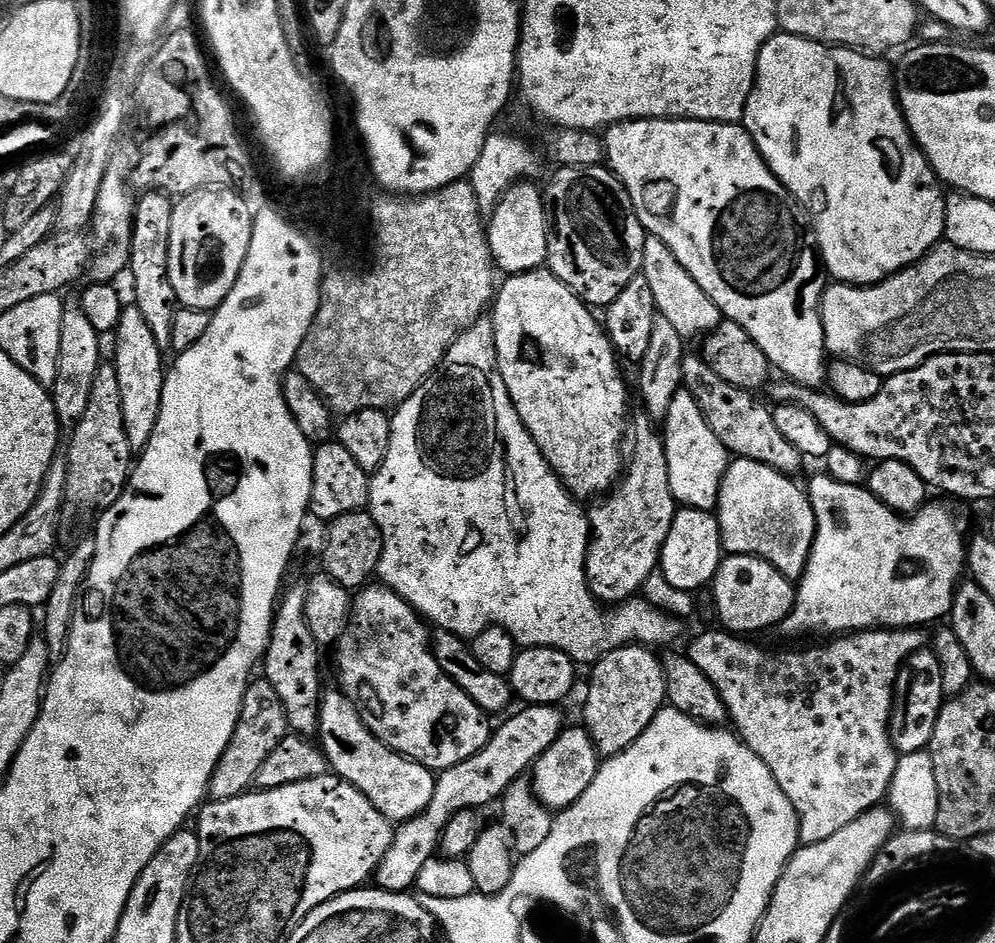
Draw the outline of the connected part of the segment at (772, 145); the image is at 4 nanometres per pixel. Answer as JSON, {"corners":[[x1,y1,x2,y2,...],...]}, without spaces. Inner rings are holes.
{"corners":[[777,34,764,43,760,56,756,60,756,84,752,88,750,98,746,102,743,126,750,138,758,146,760,157,766,166,780,179,783,188,787,188,796,199,797,204,806,213,810,227,816,237,816,246,820,253,823,267,833,281,863,286,877,284,895,272,917,264,936,244,941,243,944,236,944,202,945,189,936,179,936,172,924,156,924,152,913,138,900,104,896,100,894,72,884,58,872,54,856,52,852,48,831,48,829,44,819,44,801,36]]}

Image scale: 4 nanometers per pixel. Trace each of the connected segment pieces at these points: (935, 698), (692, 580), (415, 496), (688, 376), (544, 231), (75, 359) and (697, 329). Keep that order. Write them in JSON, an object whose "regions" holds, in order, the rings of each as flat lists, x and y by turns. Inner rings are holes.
{"regions":[[[925,646,902,665,896,679,896,690,892,701,892,719,888,733,892,739,892,745,900,756,923,752,931,745,934,738,934,726,938,726,938,714,942,710,945,699,942,690,942,666,938,666,938,658,931,647]],[[681,507,670,526,670,534,666,534,666,542,662,546,658,570,666,578,666,582,678,586,678,590,686,590,696,594,699,593,699,588,707,589,711,585,724,555,724,544,720,540,720,524,716,521,715,515,697,508]],[[481,318,481,319,478,319,478,320,476,320,476,321,474,321,474,322,473,322,473,323,472,323,472,324,471,324,471,326,469,326,469,328,468,328,468,329,467,329,467,330,466,330,466,331,465,331,465,332,463,332,463,334,461,334,461,336,459,336,459,337,458,337,458,339,457,339,457,340,456,340,456,341,455,341,455,342,454,342,454,343,452,343,452,345,450,345,450,346,449,346,449,348,448,348,448,349,447,349,447,350,446,350,446,354,445,354,445,355,444,355,444,361,443,361,443,362,442,362,442,363,441,363,441,364,439,364,439,365,438,365,438,366,437,366,437,368,436,368,436,369,435,369,435,370,433,370,433,372,432,372,432,373,430,373,430,374,429,374,429,375,428,375,428,377,427,377,427,378,425,378,425,379,424,379,424,380,423,380,423,381,422,381,422,383,421,383,421,384,420,384,420,385,419,385,419,386,418,386,418,390,414,390,414,394,410,394,410,398,406,398,406,399,405,399,405,400,403,400,403,401,402,401,402,403,400,403,400,404,399,404,399,406,398,406,398,407,397,407,397,408,396,408,396,409,395,409,395,411,393,411,393,412,392,412,392,413,391,413,391,416,390,416,390,419,391,419,391,422,392,422,392,429,391,429,391,430,390,430,390,446,389,446,389,447,388,447,388,449,387,449,387,450,386,450,386,458,385,458,385,459,384,459,384,461,383,461,383,462,382,462,382,466,381,466,381,467,380,467,380,468,378,468,378,469,376,469,376,471,375,471,375,472,373,472,373,473,371,473,371,476,370,476,370,494,369,494,369,495,368,495,368,507,367,507,367,511,369,511,369,512,371,512,371,514,372,514,372,517,373,517,373,518,374,518,374,522,375,522,375,523,376,523,376,525,377,525,377,526,378,526,378,530,379,530,379,531,380,531,380,533,381,533,381,534,382,534,382,542,383,542,383,543,384,543,384,545,383,545,383,546,382,546,382,558,381,558,381,559,380,559,380,561,379,561,379,562,378,562,378,566,377,566,377,567,376,567,376,571,377,571,377,573,378,573,378,580,379,580,379,583,381,583,381,584,383,584,383,585,384,585,384,587,385,587,385,588,388,588,388,589,390,589,390,590,391,590,391,591,392,591,392,592,396,592,396,593,397,593,397,594,399,594,399,595,400,595,400,597,401,597,401,598,403,598,403,599,404,599,404,601,405,601,405,602,406,602,406,603,408,603,408,604,409,604,409,605,410,605,410,606,411,606,411,607,412,607,412,608,413,608,413,609,414,609,414,610,415,610,415,612,419,612,419,613,420,613,420,615,421,615,421,617,423,617,423,619,424,619,424,620,425,620,425,621,427,621,427,623,428,623,428,624,429,624,429,625,432,625,432,624,437,624,437,625,436,625,436,626,435,626,435,627,436,627,436,628,437,628,437,629,440,629,440,630,443,630,443,631,445,631,445,632,452,632,452,633,453,633,453,634,455,634,455,636,463,636,463,637,465,637,465,638,471,638,471,637,474,637,474,636,477,636,477,634,479,634,479,632,481,632,481,631,482,631,482,630,486,630,486,629,487,629,487,628,488,628,488,627,490,627,490,626,491,626,491,625,492,625,492,624,497,624,497,626,499,626,499,628,504,628,504,629,505,629,505,630,507,630,507,632,508,632,508,633,509,633,509,634,510,634,510,635,511,635,511,636,512,636,512,637,513,637,513,638,515,638,515,640,516,640,516,642,517,642,517,645,520,645,520,646,523,646,523,647,524,647,524,648,553,648,553,649,554,649,554,650,562,650,562,651,563,651,563,652,565,652,565,654,567,654,567,656,568,656,568,657,569,657,569,658,571,658,571,660,572,660,572,663,573,663,573,664,575,664,575,665,577,665,577,666,583,666,583,664,585,664,585,666,591,666,591,665,593,665,593,664,595,664,595,663,596,663,596,661,597,661,597,660,599,660,599,659,600,659,600,657,601,657,601,656,605,656,605,654,606,654,606,653,608,653,608,652,613,652,613,650,615,650,615,649,616,649,616,648,623,648,623,647,624,647,624,645,625,645,625,644,630,644,630,643,633,643,633,642,635,642,635,643,638,643,638,644,643,644,643,645,645,645,645,646,651,646,651,647,652,647,652,648,653,648,653,649,656,649,656,650,661,650,661,649,660,649,660,648,664,648,664,647,665,647,665,648,664,648,664,649,667,649,667,648,668,648,668,647,669,647,669,646,672,646,672,645,668,645,668,646,667,646,667,644,672,644,672,643,674,643,674,642,675,642,675,640,676,640,676,639,678,639,678,638,679,638,679,636,680,636,680,635,682,635,682,634,683,634,683,632,684,632,684,624,685,624,685,621,684,621,684,620,683,620,683,619,681,619,681,617,678,617,678,616,667,616,667,614,666,614,666,613,665,613,665,612,663,612,663,611,662,611,662,610,658,610,658,609,657,609,657,608,655,608,655,607,654,607,654,606,653,606,653,604,651,604,651,603,650,603,650,602,646,602,646,601,645,601,645,600,643,600,643,599,642,599,642,598,633,598,633,599,630,599,630,600,626,600,626,601,624,601,624,603,622,603,622,604,618,604,618,605,615,605,615,606,612,606,612,607,609,607,609,608,607,608,607,607,604,607,604,606,601,606,601,605,600,605,600,604,599,604,599,603,598,603,598,601,597,601,597,599,596,599,596,597,595,597,595,596,593,596,593,595,592,595,592,591,590,591,590,589,589,589,589,588,588,588,588,542,589,542,589,539,590,539,590,529,589,529,589,527,588,527,588,513,587,513,587,511,585,511,585,509,584,509,584,508,583,508,583,507,582,507,582,508,581,508,581,509,580,509,580,508,579,508,579,506,578,506,578,505,576,505,576,504,579,504,579,503,577,503,577,501,576,501,576,500,575,500,575,499,574,499,574,497,573,497,573,495,572,495,572,493,571,493,571,492,569,492,569,491,568,491,568,489,567,489,567,488,565,488,565,487,564,487,564,483,563,483,563,482,562,482,562,481,560,481,560,480,559,480,559,478,558,478,558,477,557,477,557,476,556,476,556,473,555,473,555,472,553,472,553,471,552,471,552,467,550,467,550,466,549,466,549,464,548,464,548,463,547,463,547,462,546,462,546,458,545,458,545,457,544,457,544,456,543,456,543,455,542,455,542,453,540,453,540,451,539,451,539,450,538,450,538,446,537,446,537,445,536,445,536,443,535,443,535,442,534,442,534,438,533,438,533,437,532,437,532,436,531,436,531,434,530,434,530,433,529,433,529,432,528,432,528,431,527,431,527,430,526,430,526,426,525,426,525,425,524,425,524,423,523,423,523,422,521,422,521,421,520,421,520,419,519,419,519,418,518,418,518,410,514,410,514,406,513,406,513,405,512,405,512,399,511,399,511,398,510,398,510,394,509,394,509,393,508,393,508,391,507,391,507,390,506,390,506,382,502,382,502,374,501,374,501,373,500,373,500,367,499,367,499,366,498,366,498,365,496,365,496,343,495,343,495,342,494,342,494,334,493,334,493,333,492,333,492,322,491,322,491,319,488,319,488,318]],[[685,355,681,381,683,391,690,393,694,402,698,402,706,418,706,426,714,430,718,442,726,446,729,454,742,460,762,462,778,470,783,476,799,477,800,467,806,464,805,457,798,450,794,450,794,445,786,442,785,436,778,431,778,426,774,426,771,407,763,408,755,400,757,397,753,393,738,386,730,386,730,382,718,378,718,374,714,374,714,370,710,370,710,366,706,366,706,362,699,355]],[[521,182,509,186,496,207,491,209,492,221,489,219,486,224,492,263,508,276,535,272,543,269,548,262,550,212,545,205,541,189,536,189,534,185,532,182]],[[79,306,65,307,62,314,62,342,58,342,56,380,50,386,54,410,61,425,76,425,86,410,86,402,90,402,90,386,94,384,94,374,102,363,100,340,101,333,96,332,94,326,90,326,86,314,82,314]],[[645,235,642,274,646,282,650,282,650,294,654,294,657,313,666,317,670,326,674,326,674,330,678,330,680,336,703,338,720,325,722,317,718,306,714,306,706,290,702,290,702,286,698,286,698,282,690,278,690,274,681,266,678,258,674,258,670,246,666,246,666,242,662,242,656,236]]]}

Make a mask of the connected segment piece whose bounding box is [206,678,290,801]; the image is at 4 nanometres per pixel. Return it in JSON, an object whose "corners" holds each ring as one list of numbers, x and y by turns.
{"corners":[[253,679,244,691,240,717,234,726,234,734,230,738,222,758,218,758,218,762,210,774,206,793,209,801,238,798,244,792,249,791,255,783,262,762,266,762,266,758,270,758,270,753,284,741,285,736,289,735,286,710,282,706,282,702,278,702,274,688,270,686,268,680,256,679]]}

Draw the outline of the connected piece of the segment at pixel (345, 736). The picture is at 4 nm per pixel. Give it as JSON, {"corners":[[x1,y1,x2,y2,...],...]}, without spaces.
{"corners":[[343,690,335,691,325,691,320,698,318,743,324,749,329,769,362,790,388,820,403,822,424,812,430,798,434,798,437,773,383,744,364,725,354,701]]}

